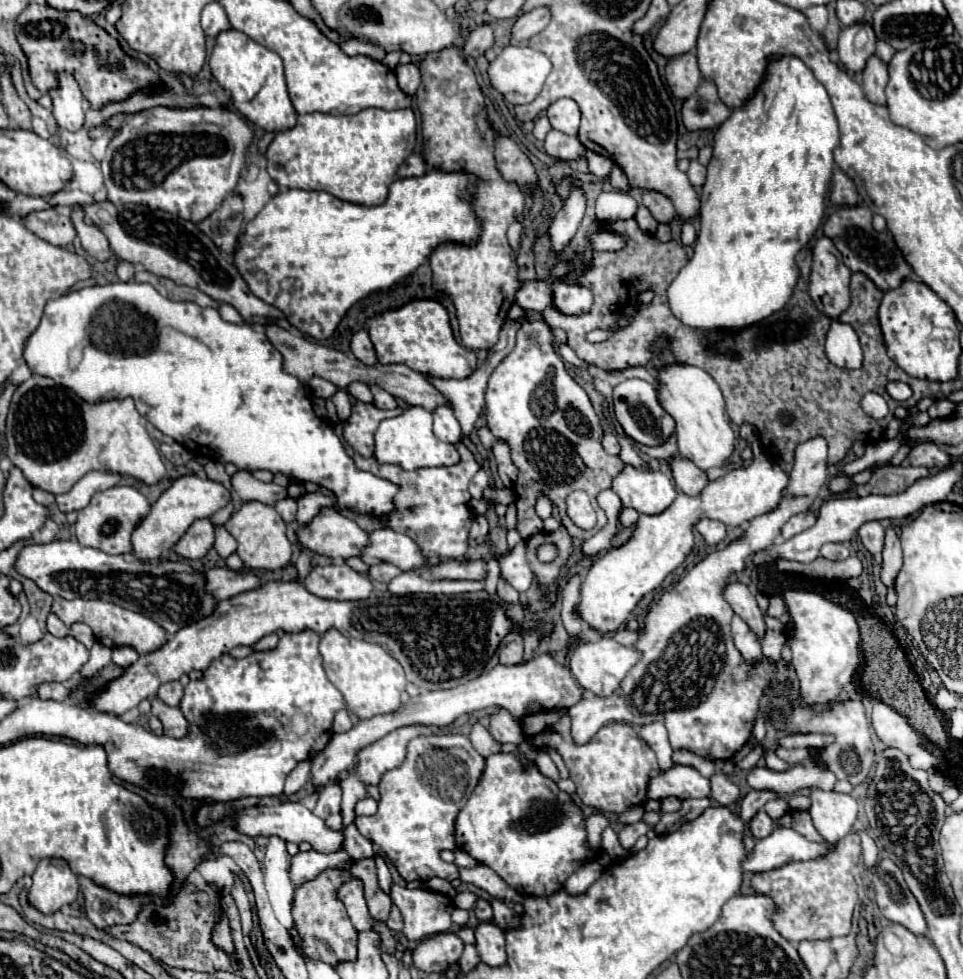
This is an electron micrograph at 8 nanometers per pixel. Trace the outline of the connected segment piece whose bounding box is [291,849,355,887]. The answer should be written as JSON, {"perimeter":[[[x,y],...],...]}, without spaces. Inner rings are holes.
{"perimeter":[[[299,851],[297,855],[293,855],[293,863],[291,863],[291,883],[295,887],[315,879],[315,875],[319,875],[325,869],[347,869],[353,867],[353,859],[344,851],[337,853],[319,853],[319,851]]]}

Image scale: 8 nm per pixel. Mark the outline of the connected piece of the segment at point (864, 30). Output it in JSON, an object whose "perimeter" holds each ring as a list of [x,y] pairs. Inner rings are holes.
{"perimeter":[[[857,23],[857,25],[841,29],[837,49],[839,49],[839,59],[843,63],[843,69],[849,75],[861,73],[867,59],[875,53],[875,43],[877,39],[871,25]]]}

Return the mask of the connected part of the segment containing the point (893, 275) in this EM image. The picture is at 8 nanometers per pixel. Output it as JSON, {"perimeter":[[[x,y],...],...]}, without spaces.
{"perimeter":[[[843,207],[825,221],[823,231],[829,239],[833,239],[835,247],[843,255],[843,263],[851,271],[859,271],[859,273],[867,275],[867,279],[871,279],[875,283],[875,287],[879,287],[881,291],[897,289],[905,279],[913,277],[913,269],[905,261],[893,235],[889,231],[877,233],[871,227],[871,217],[873,217],[873,211],[869,207]]]}

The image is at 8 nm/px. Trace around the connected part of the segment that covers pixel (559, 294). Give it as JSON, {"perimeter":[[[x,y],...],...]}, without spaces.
{"perimeter":[[[573,281],[555,283],[553,285],[553,301],[555,307],[565,315],[583,315],[591,311],[591,291],[581,289]]]}

